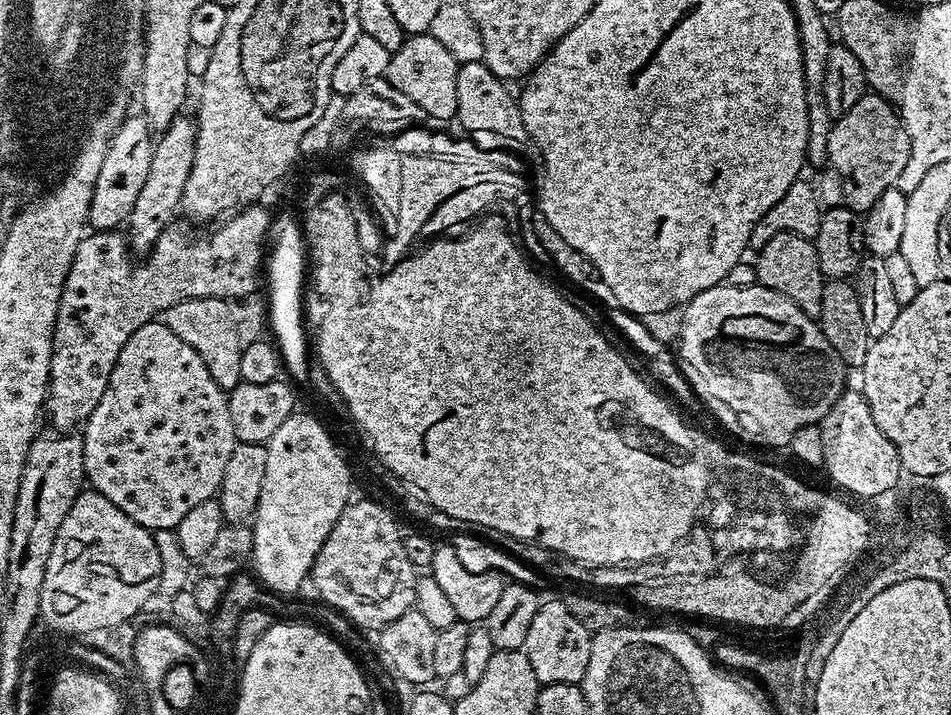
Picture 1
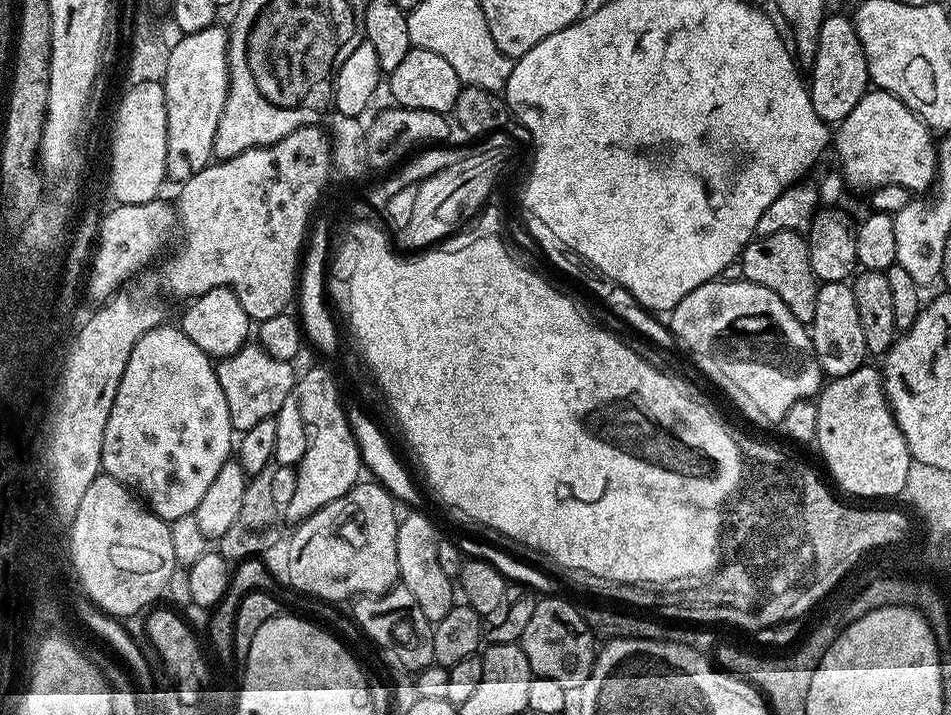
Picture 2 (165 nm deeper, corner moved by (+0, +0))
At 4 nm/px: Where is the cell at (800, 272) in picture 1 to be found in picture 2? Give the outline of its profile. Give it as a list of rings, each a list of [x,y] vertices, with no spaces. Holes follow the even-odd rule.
[[[779,232],[756,236],[744,248],[740,255],[744,279],[758,286],[766,286],[766,290],[774,290],[782,302],[805,326],[811,325],[814,318],[814,302],[818,298],[818,281],[810,266],[807,239],[799,232]]]

